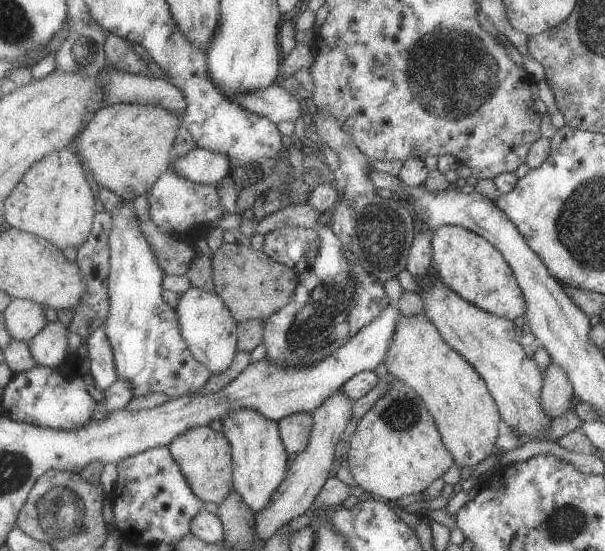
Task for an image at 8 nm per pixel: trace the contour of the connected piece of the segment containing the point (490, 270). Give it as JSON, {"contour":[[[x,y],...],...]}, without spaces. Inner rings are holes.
{"contour":[[[445,225],[434,231],[431,271],[449,290],[481,310],[512,321],[525,314],[522,292],[502,254],[486,239],[463,227]]]}

